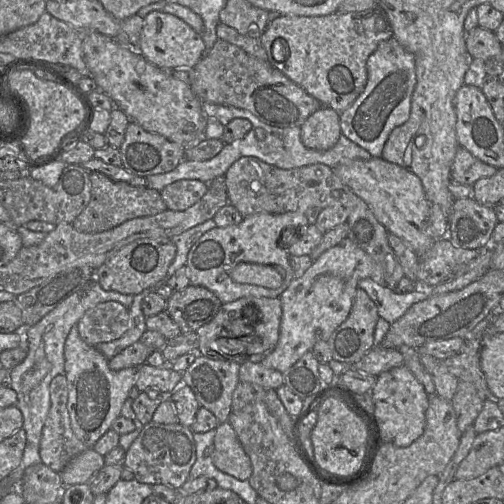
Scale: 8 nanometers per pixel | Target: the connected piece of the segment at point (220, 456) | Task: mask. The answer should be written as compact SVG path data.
M229 422L220 423L215 429L213 464L220 471L238 480L249 480L253 467Z

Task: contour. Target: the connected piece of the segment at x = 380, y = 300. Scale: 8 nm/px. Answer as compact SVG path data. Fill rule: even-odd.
M370 277L361 279L358 287L375 303L379 317L390 324L402 317L412 305L432 296L429 294L431 287L421 286L421 289L411 292L399 292L379 285Z

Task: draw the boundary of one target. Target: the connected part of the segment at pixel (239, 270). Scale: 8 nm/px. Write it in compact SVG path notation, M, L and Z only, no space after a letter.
M239 263L231 272L232 279L241 284L278 288L284 279L273 265Z

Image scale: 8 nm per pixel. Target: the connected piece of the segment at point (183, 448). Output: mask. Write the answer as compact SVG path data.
M149 422L141 427L139 435L125 451L123 466L133 472L134 478L148 485L165 485L180 490L188 480L196 461L196 444L190 427L180 423Z

